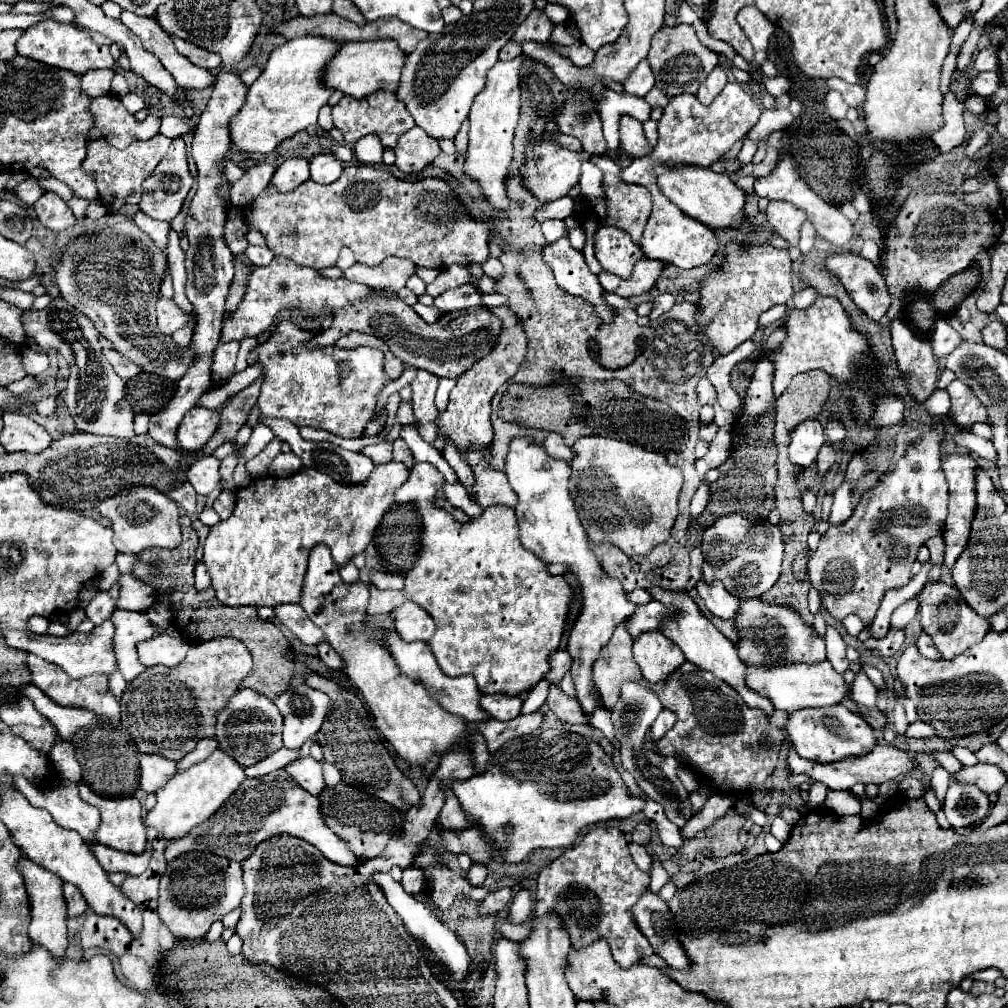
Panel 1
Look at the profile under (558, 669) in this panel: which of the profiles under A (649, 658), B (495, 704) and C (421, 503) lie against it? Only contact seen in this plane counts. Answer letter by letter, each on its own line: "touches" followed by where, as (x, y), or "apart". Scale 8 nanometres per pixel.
A: apart
B: apart
C: touches (549, 663)

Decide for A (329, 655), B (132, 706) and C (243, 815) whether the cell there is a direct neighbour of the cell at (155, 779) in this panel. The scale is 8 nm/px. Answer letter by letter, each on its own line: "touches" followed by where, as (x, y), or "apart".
A: apart
B: touches (160, 755)
C: apart

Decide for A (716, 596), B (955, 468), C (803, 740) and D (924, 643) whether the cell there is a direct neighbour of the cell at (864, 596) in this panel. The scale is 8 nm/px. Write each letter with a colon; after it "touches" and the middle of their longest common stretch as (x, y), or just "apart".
A: apart
B: touches (947, 492)
C: apart
D: apart

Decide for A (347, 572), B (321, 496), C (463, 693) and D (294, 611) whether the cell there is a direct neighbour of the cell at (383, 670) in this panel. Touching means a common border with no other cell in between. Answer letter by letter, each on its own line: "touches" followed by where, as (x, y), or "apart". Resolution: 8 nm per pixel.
A: touches (346, 581)
B: touches (307, 564)
C: touches (422, 682)
D: touches (312, 621)

